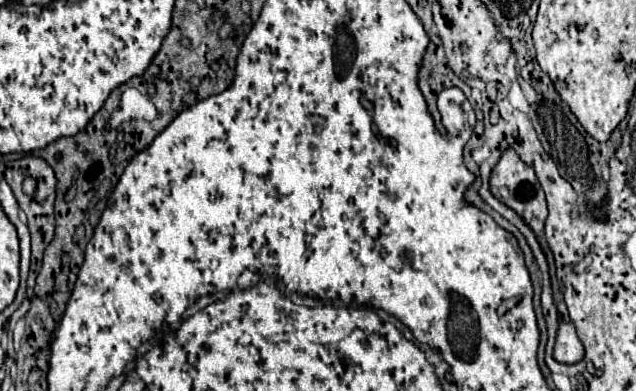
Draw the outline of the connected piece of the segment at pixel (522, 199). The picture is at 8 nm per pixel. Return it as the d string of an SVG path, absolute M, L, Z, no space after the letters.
M508 148L508 150L502 154L502 158L498 160L498 164L494 166L492 178L490 178L490 190L492 190L492 194L494 194L500 202L504 202L506 206L510 206L512 210L516 210L516 212L524 218L524 222L536 232L538 242L540 242L542 248L546 250L548 244L546 244L546 238L544 238L544 222L546 222L546 218L548 218L548 208L546 208L544 190L542 190L542 186L538 184L538 178L536 178L536 174L534 174L534 170L532 170L528 164L524 164L524 162L520 160L520 156L518 156L512 148Z

